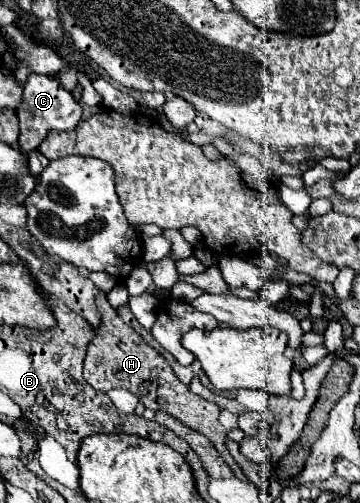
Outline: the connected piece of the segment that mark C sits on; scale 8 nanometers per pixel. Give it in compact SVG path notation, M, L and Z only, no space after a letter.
M31 74L25 82L23 90L23 104L17 110L19 116L19 152L23 156L29 156L37 146L43 142L49 130L75 130L75 126L81 120L81 106L73 100L73 96L59 86L59 82L53 76L45 74Z

